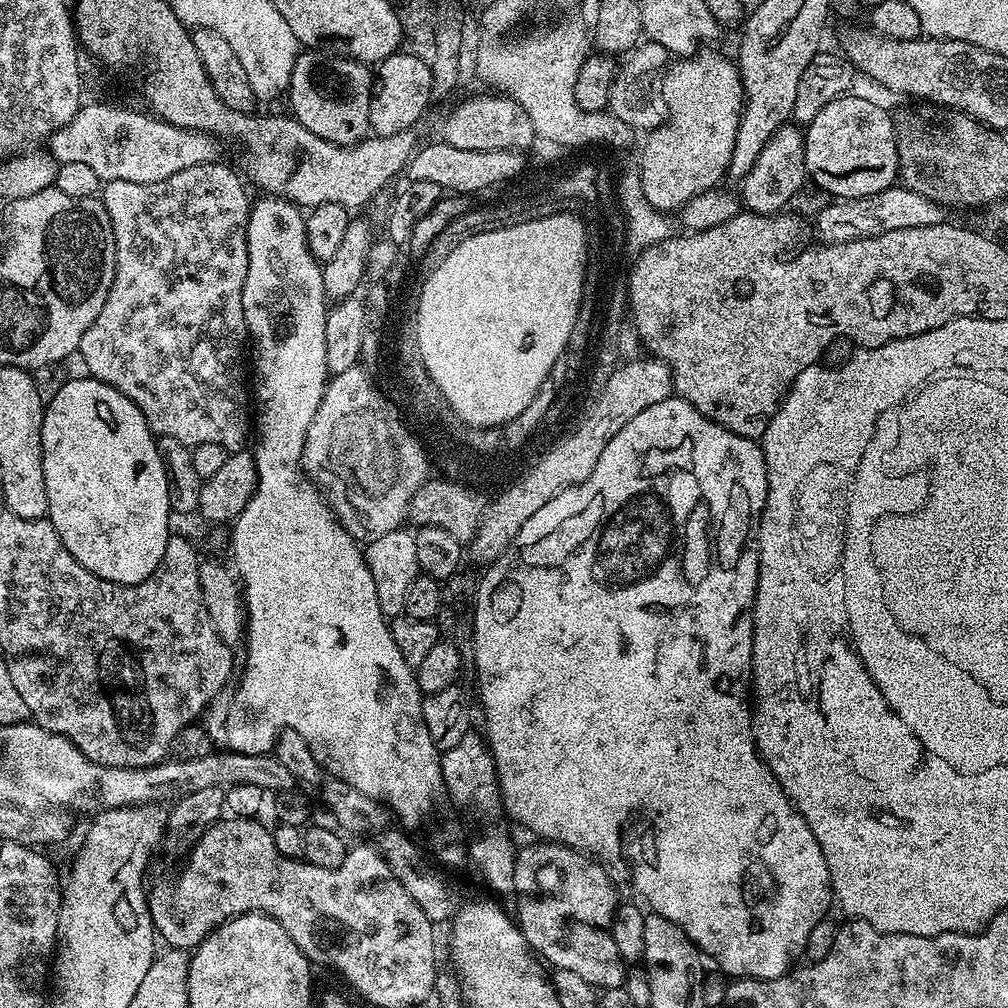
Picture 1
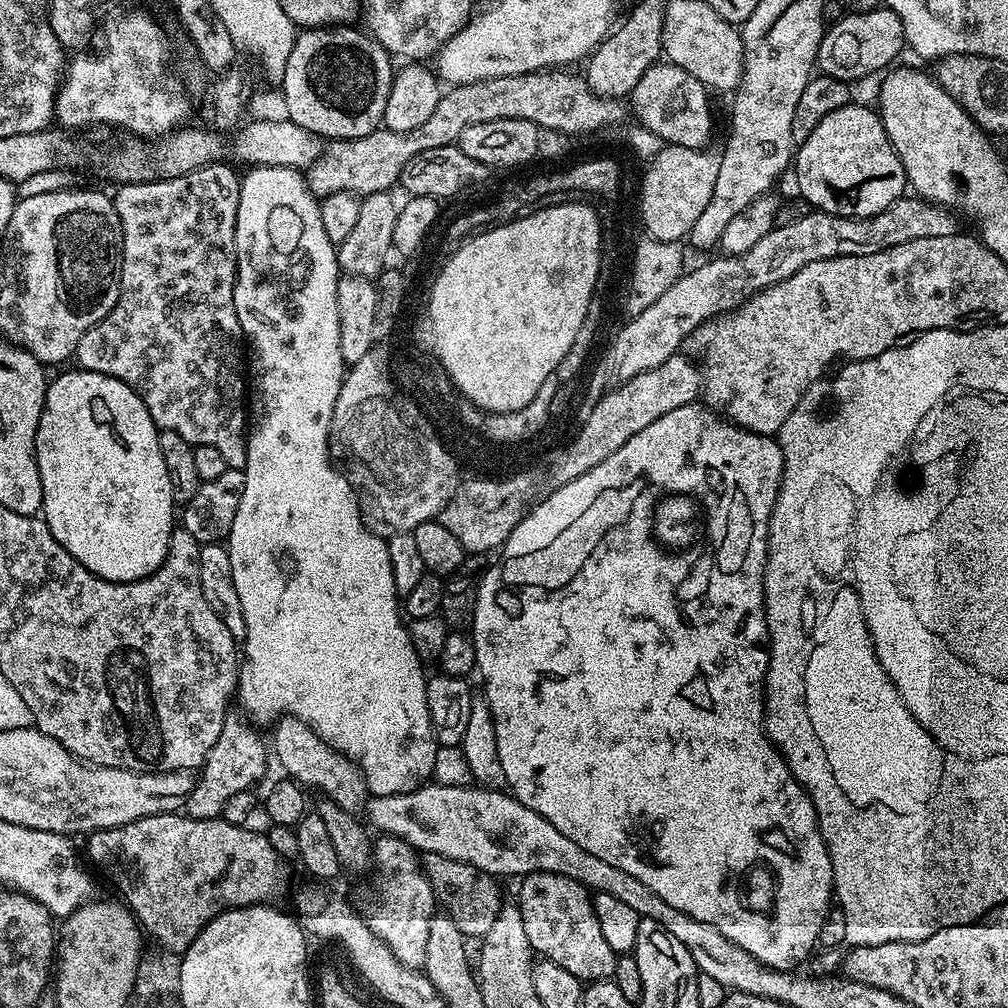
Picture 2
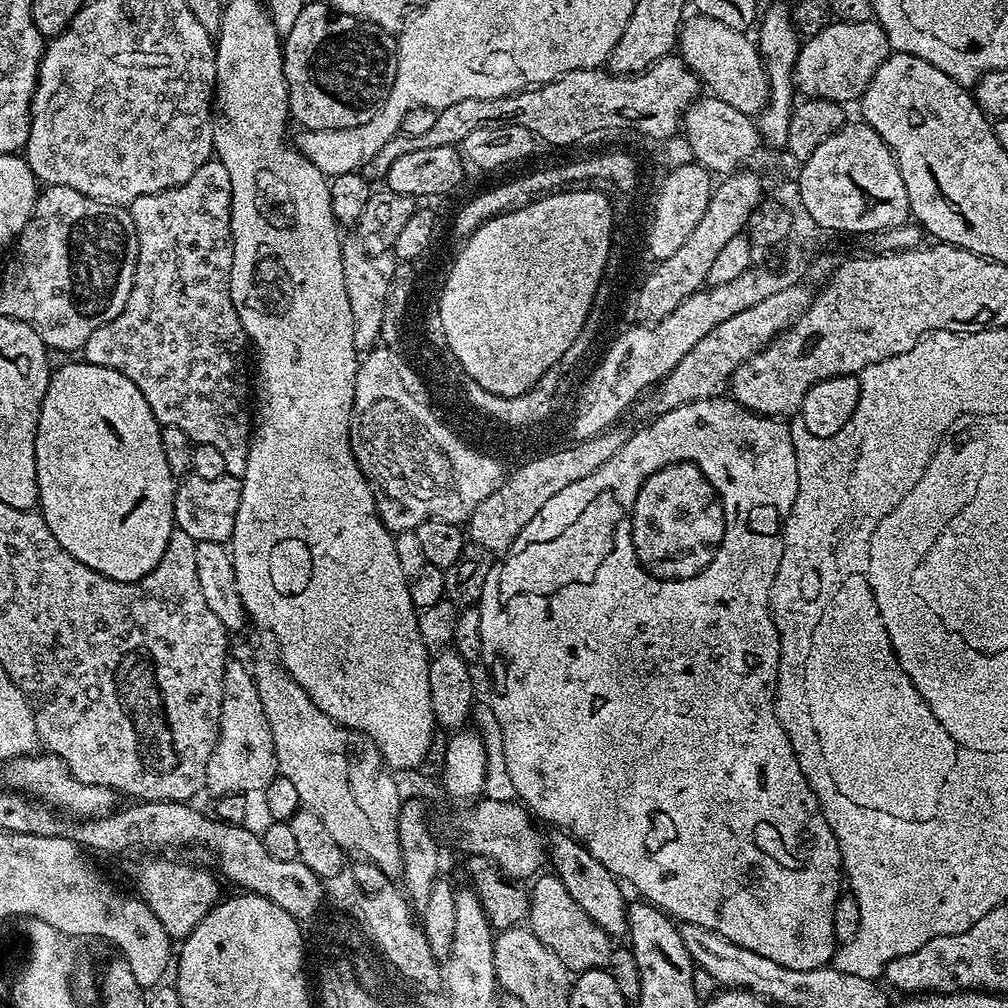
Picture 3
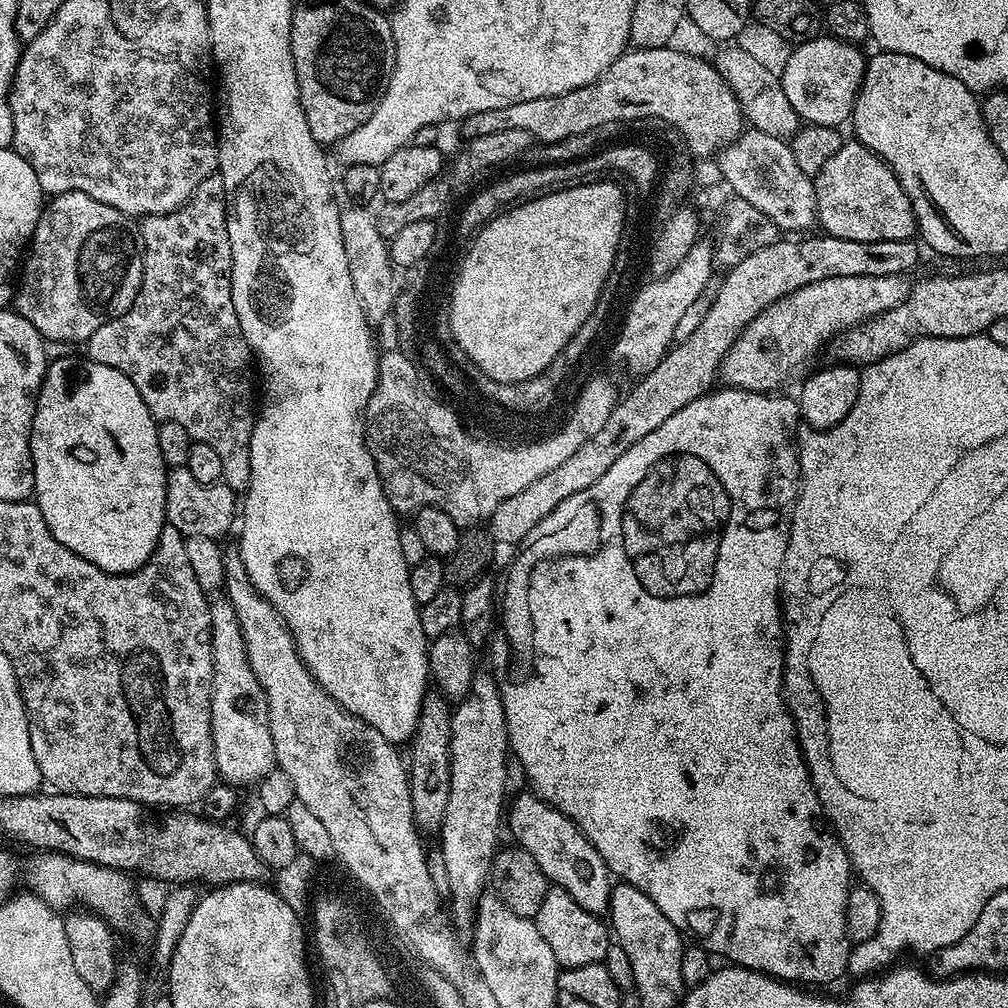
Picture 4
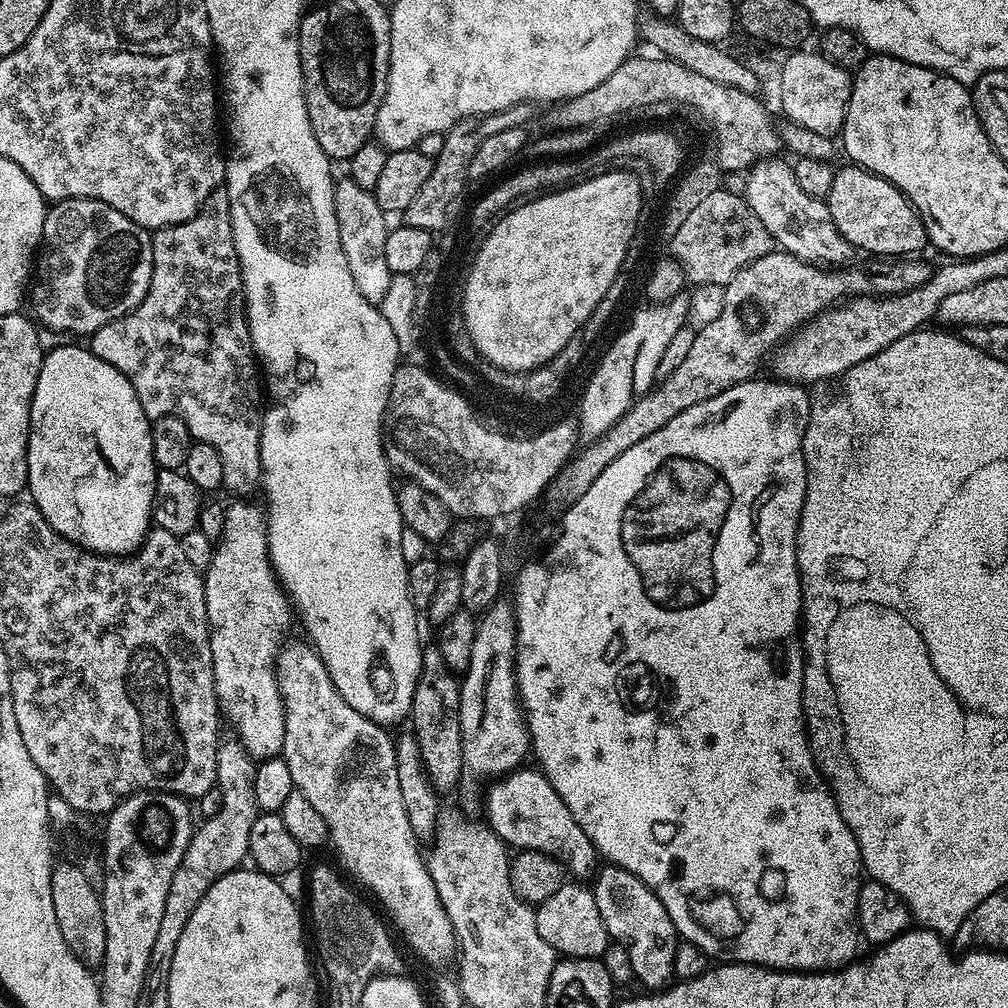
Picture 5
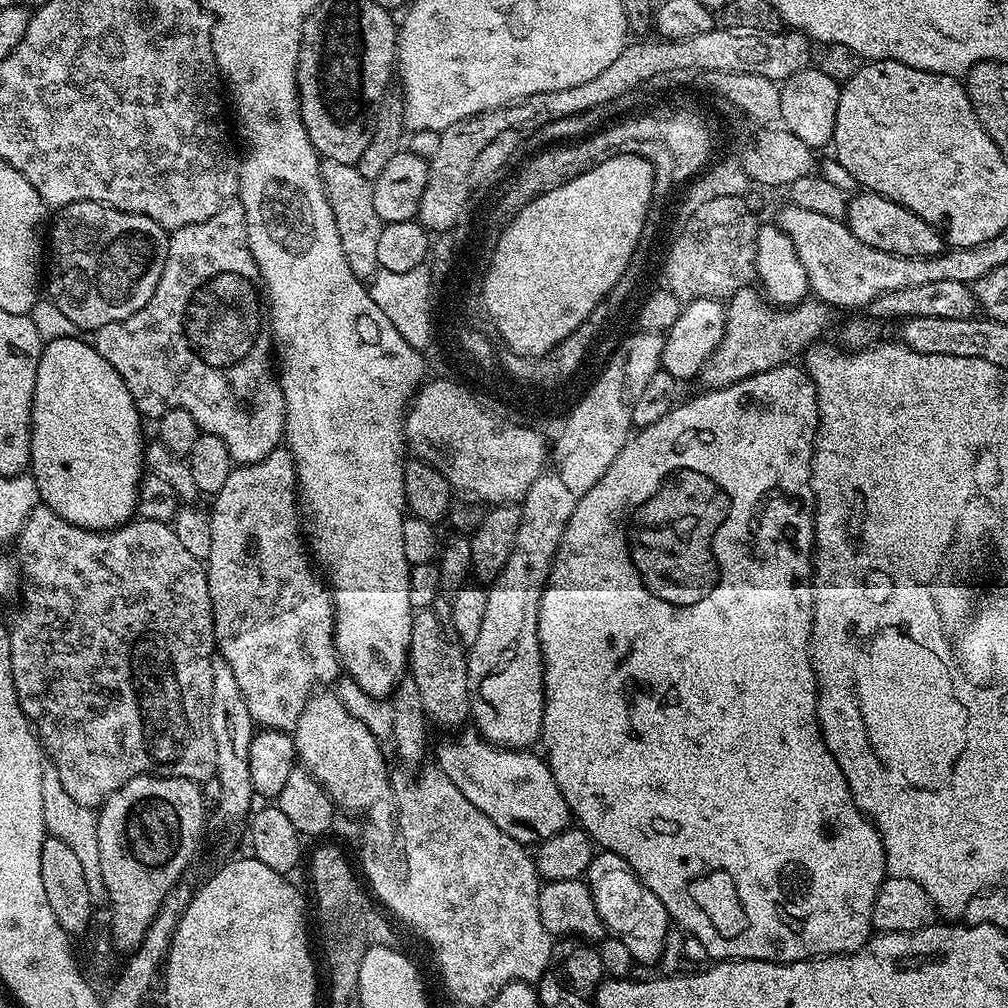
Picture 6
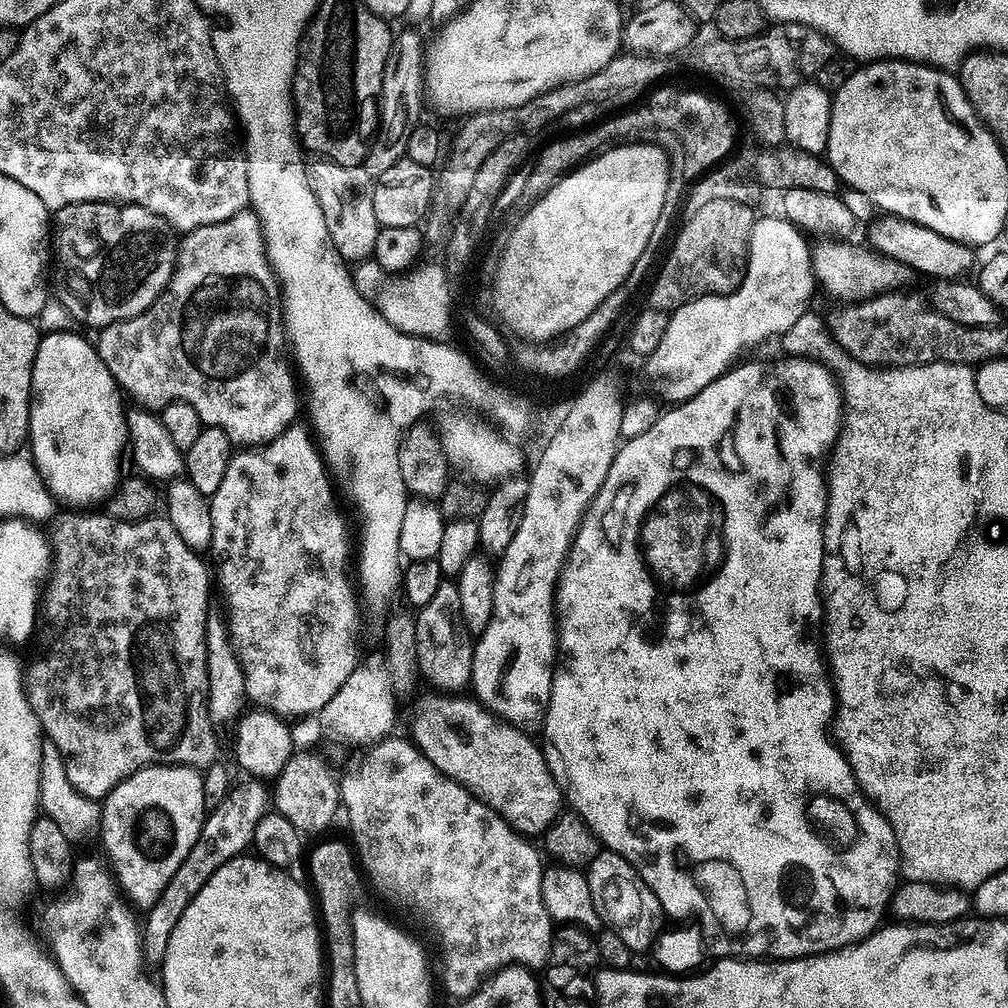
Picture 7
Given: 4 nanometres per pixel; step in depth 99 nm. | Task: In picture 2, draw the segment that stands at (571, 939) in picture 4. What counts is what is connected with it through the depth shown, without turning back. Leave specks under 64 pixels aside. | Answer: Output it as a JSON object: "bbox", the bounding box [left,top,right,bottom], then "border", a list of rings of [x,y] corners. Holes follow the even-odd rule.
{"bbox":[518,872,618,982],"border":[[[531,872],[519,884],[518,907],[533,953],[562,966],[562,970],[570,970],[570,974],[582,982],[611,980],[618,954],[610,950],[602,935],[589,889],[574,878],[553,872]]]}

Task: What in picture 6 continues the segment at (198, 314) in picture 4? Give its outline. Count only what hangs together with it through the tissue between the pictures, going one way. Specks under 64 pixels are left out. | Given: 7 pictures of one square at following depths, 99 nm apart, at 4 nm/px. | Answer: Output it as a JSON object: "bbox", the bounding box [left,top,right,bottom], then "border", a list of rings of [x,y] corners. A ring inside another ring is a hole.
{"bbox":[94,202,284,465],"border":[[[229,202],[225,204],[218,214],[206,218],[206,222],[201,224],[191,224],[175,229],[168,238],[168,253],[166,254],[166,266],[162,270],[162,278],[158,278],[158,286],[146,302],[142,310],[130,314],[130,318],[110,322],[106,326],[95,329],[94,347],[114,370],[126,382],[126,390],[130,390],[130,398],[134,398],[136,408],[140,411],[141,417],[152,419],[152,422],[159,421],[166,410],[181,408],[194,418],[194,422],[199,426],[201,433],[209,432],[222,442],[226,442],[226,450],[230,450],[230,458],[233,465],[253,464],[262,462],[274,449],[281,447],[284,439],[284,395],[280,389],[280,381],[274,371],[274,345],[272,342],[272,330],[269,317],[266,315],[266,300],[262,295],[262,281],[260,279],[260,267],[254,262],[254,258],[248,249],[248,235],[246,234],[246,214],[242,210],[239,202]]]}

